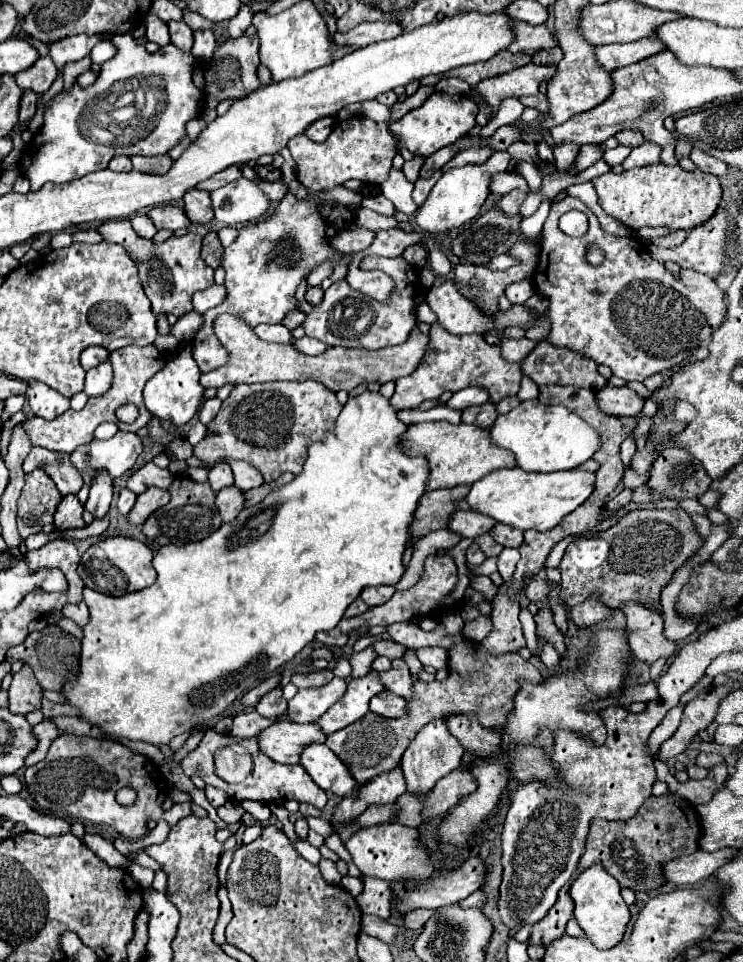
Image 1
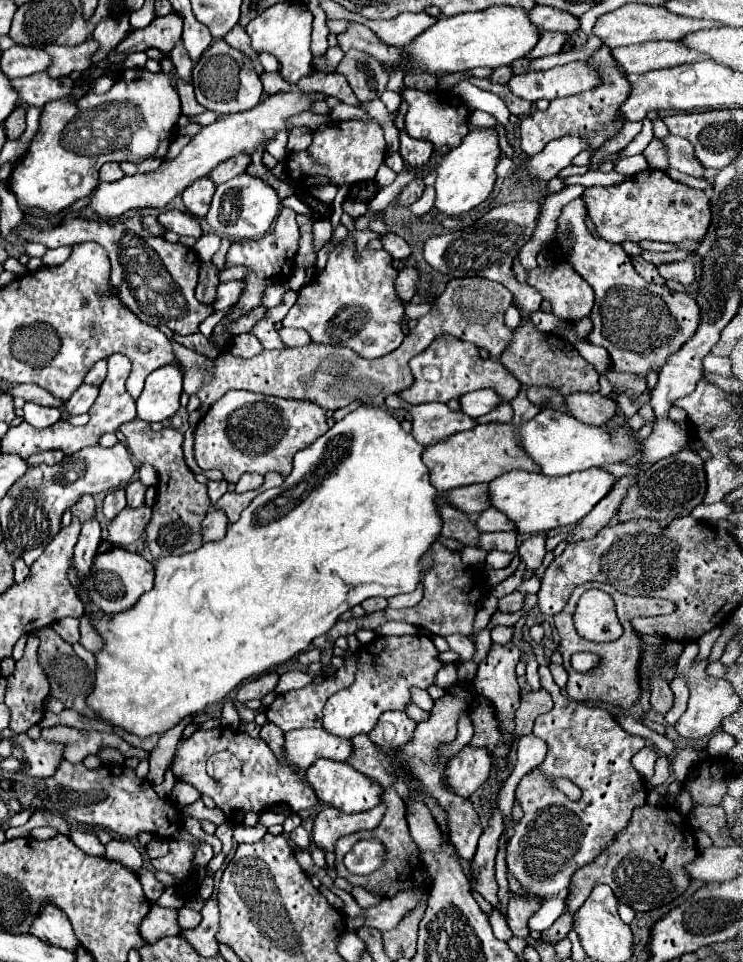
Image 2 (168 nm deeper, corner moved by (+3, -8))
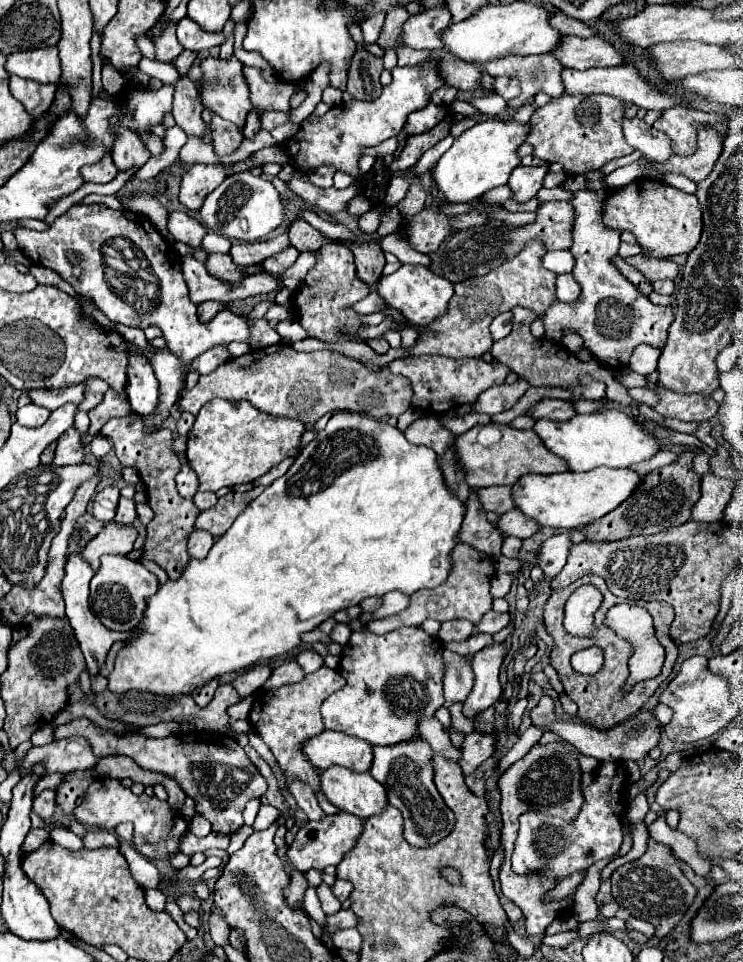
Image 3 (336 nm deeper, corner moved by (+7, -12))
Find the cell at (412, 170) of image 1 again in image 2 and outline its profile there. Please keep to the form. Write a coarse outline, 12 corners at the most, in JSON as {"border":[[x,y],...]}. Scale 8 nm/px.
{"border":[[401,132],[399,154],[409,166],[421,166],[433,152],[431,142]]}

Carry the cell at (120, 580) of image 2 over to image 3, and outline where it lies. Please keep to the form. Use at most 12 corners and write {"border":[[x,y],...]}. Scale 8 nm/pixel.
{"border":[[103,556],[91,610],[105,628],[143,620],[157,576],[127,556]]}

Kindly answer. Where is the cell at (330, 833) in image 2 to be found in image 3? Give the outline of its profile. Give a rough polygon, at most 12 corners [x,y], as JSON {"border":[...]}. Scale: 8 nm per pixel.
{"border":[[347,812],[311,820],[287,858],[301,872],[339,864],[363,834]]}

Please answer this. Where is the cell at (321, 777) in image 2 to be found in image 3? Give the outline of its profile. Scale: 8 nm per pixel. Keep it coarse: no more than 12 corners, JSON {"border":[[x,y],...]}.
{"border":[[329,766],[319,774],[323,796],[367,820],[387,806],[369,772]]}

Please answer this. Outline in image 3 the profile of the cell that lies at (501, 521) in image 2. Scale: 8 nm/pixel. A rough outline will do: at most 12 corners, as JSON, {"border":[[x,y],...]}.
{"border":[[517,508],[501,514],[497,528],[503,536],[529,538],[539,530]]}

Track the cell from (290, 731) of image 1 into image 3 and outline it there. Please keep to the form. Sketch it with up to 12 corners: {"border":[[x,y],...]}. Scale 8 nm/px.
{"border":[[329,730],[307,738],[301,752],[319,770],[339,764],[367,772],[369,742]]}

